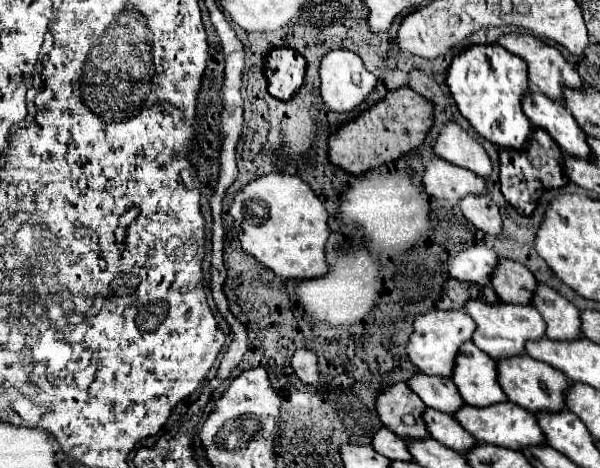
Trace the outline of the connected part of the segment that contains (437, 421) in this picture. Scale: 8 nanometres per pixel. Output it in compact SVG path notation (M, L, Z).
M426 408L424 420L426 420L428 434L434 440L442 442L444 446L450 446L452 450L458 450L458 452L464 450L466 452L466 448L472 448L476 444L476 440L446 412Z

